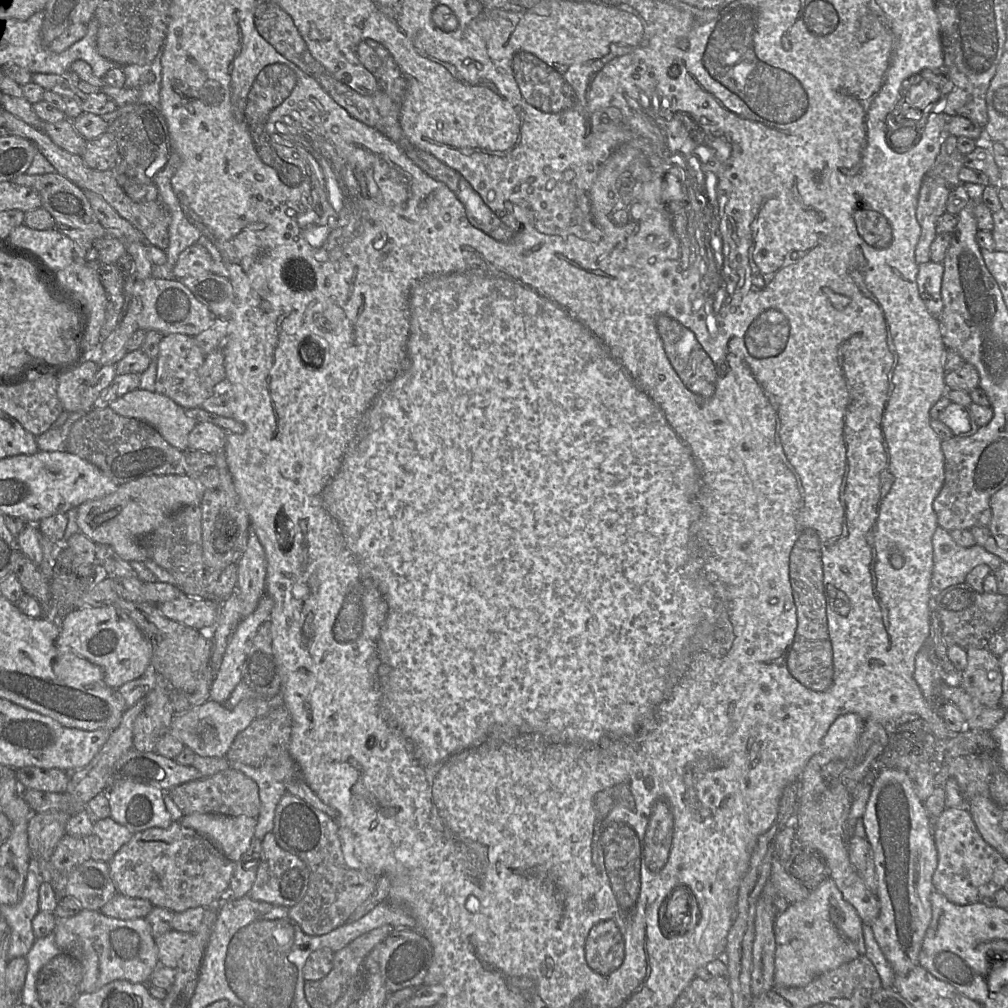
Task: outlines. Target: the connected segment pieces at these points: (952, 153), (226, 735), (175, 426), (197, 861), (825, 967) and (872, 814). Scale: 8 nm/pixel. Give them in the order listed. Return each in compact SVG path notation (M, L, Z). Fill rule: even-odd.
M945 134L942 139L939 154L922 180L916 208L916 218L921 227L920 237L915 249L915 260L918 265L931 260L930 246L937 235L937 220L946 212L948 196L961 184L959 172L964 167L964 156L957 148L957 137L951 134Z
M210 699L183 714L175 714L168 731L197 755L225 757L236 736L256 718L257 708L254 700L242 700L229 710L223 704Z
M139 388L113 401L109 408L120 416L135 418L151 425L171 446L182 452L188 449L188 435L197 423L185 414L185 409L167 396Z
M173 821L166 828L149 828L139 833L134 833L131 839L124 844L108 862L110 877L116 888L117 893L130 898L138 898L149 901L153 906L161 907L172 911L173 913L183 912L190 908L207 908L218 903L228 895L230 880L234 872L235 863L225 857L222 852L206 837L200 835L190 828L184 827L179 821Z
M827 878L818 887L810 890L808 897L793 904L779 901L779 910L774 926L776 951L774 983L785 987L804 987L816 976L836 969L866 952L863 922L855 908L847 902L833 879Z
M878 770L863 814L867 840L870 843L877 877L876 896L880 903L877 919L871 924L874 937L896 975L906 975L919 965L922 943L932 918L930 896L935 890L932 876L938 865L938 853L932 826L914 785L906 771Z

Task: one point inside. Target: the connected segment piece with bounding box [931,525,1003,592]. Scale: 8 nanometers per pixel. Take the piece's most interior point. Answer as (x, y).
(950, 568)

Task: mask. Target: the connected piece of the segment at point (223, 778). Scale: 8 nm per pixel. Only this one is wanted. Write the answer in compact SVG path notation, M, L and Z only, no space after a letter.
M229 768L210 777L202 777L178 785L167 794L183 813L223 814L226 816L247 816L257 818L260 813L260 797L257 783L242 772Z

